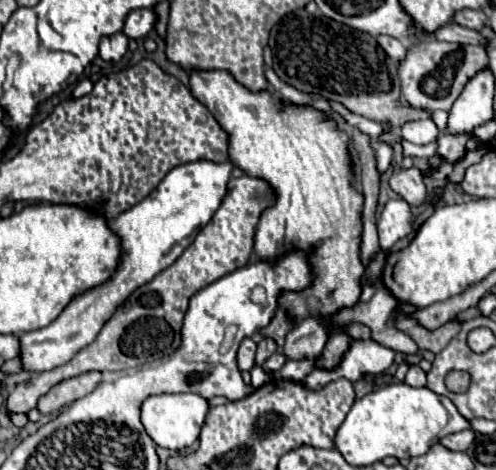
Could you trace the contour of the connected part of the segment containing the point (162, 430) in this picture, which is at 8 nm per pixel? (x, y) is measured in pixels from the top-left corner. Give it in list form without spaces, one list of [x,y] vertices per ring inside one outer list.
[[[179,393],[179,395],[153,395],[143,401],[141,421],[151,435],[151,439],[169,451],[183,451],[191,447],[205,423],[205,415],[209,413],[209,401],[197,393]]]

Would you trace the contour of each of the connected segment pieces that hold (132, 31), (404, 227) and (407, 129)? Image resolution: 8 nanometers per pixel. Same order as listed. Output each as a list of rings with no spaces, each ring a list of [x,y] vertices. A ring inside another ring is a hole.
[[[137,9],[137,11],[129,13],[123,33],[131,39],[141,39],[141,37],[149,35],[149,31],[153,31],[155,23],[157,23],[157,15],[153,9]]]
[[[389,201],[379,217],[377,233],[379,233],[379,245],[381,249],[389,251],[399,239],[407,237],[411,233],[411,207],[403,201]]]
[[[421,119],[421,121],[411,121],[411,123],[405,123],[401,127],[401,135],[405,141],[409,143],[415,143],[415,145],[427,145],[427,143],[433,143],[439,135],[439,129],[437,125],[433,123],[433,119]]]

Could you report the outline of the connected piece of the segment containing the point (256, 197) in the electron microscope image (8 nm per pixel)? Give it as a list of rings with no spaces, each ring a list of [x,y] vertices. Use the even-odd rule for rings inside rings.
[[[231,177],[227,183],[227,195],[221,201],[221,207],[215,211],[213,219],[199,231],[195,241],[181,253],[181,257],[161,271],[153,281],[139,287],[113,315],[107,319],[97,339],[83,347],[69,363],[43,371],[37,377],[31,377],[27,383],[19,383],[7,397],[7,413],[29,413],[37,407],[37,399],[45,395],[53,385],[69,377],[87,373],[87,371],[125,371],[137,369],[141,365],[159,363],[163,357],[169,357],[173,349],[179,347],[183,315],[187,311],[189,297],[195,295],[205,285],[217,281],[219,277],[243,267],[249,263],[253,251],[253,235],[263,209],[275,203],[271,187],[255,177]]]

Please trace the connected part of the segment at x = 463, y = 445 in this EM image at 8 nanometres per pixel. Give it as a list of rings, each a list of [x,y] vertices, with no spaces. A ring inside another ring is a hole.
[[[465,429],[465,431],[459,431],[459,433],[445,435],[445,439],[441,439],[441,443],[451,451],[467,451],[467,447],[473,443],[473,439],[475,439],[475,431]]]

